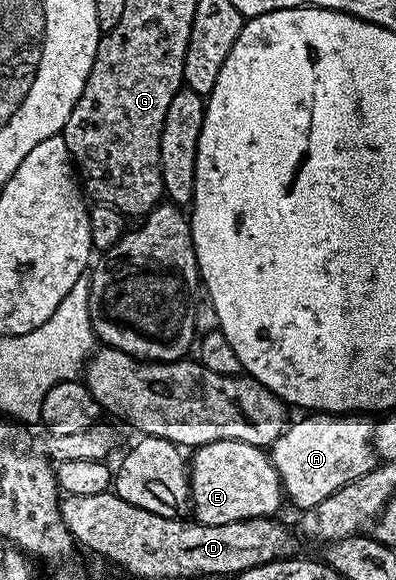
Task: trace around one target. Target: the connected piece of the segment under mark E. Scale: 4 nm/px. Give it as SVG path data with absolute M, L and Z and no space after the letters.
M228 439L198 447L192 455L189 489L191 511L196 522L203 525L231 525L235 521L268 519L278 514L276 511L283 504L281 478L272 458L262 448L238 439Z

